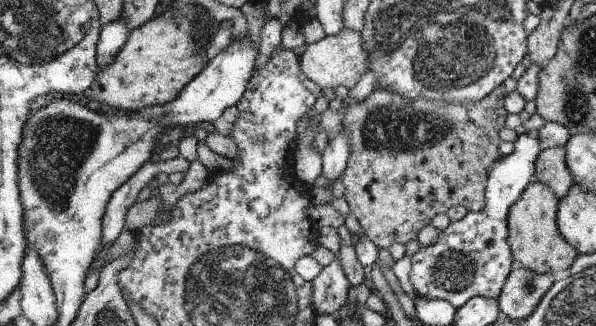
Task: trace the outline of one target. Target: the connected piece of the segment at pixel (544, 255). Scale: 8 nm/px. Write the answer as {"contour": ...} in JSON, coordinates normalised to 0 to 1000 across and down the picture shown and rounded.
{"contour":[[[904,552],[878,583],[876,604],[856,635],[856,745],[869,813],[898,834],[945,837],[968,791],[970,770],[946,730],[936,693],[936,632],[941,617],[930,580]]]}

